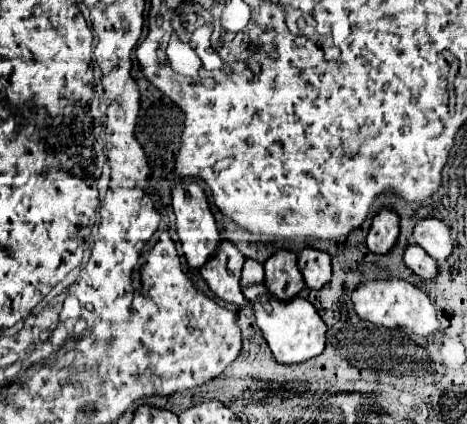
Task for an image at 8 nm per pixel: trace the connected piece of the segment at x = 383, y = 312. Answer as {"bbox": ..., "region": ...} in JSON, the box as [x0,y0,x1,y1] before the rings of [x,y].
{"bbox":[351,279,441,337],"region":[[[403,279],[367,281],[353,291],[351,299],[353,299],[355,313],[363,321],[369,321],[373,325],[381,325],[385,329],[401,329],[401,331],[417,335],[417,337],[427,337],[427,335],[437,333],[441,327],[441,323],[437,319],[437,311],[431,305],[429,297],[421,289],[417,289],[415,285],[411,285]]]}

